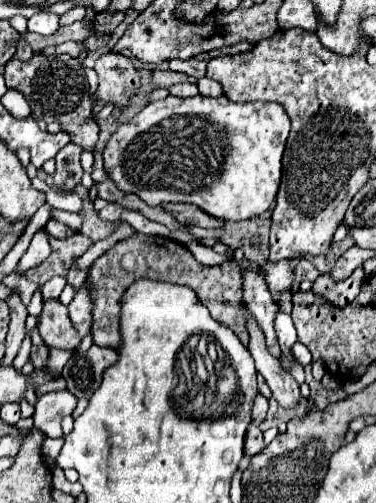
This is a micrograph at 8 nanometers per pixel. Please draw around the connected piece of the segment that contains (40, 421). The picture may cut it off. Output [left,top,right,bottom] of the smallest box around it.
[34,390,78,438]

